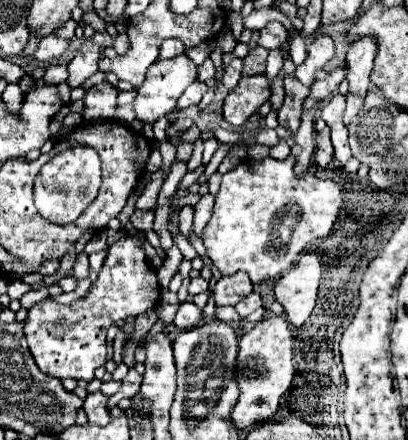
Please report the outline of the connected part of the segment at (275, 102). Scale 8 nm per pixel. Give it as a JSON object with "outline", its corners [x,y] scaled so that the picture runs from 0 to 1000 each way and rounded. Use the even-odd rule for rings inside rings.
{"outline":[[[681,175],[681,180],[672,180],[672,189],[667,189],[667,220],[662,220],[662,230],[667,230],[667,248],[686,248],[686,239],[691,239],[691,225],[696,225],[696,193],[691,193],[691,180]]]}

